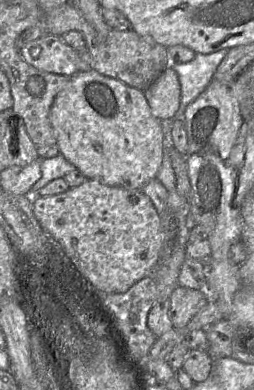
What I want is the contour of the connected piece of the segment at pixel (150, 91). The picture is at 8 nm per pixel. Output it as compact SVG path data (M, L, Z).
M171 65L144 91L151 113L160 121L174 117L180 107L181 87Z

